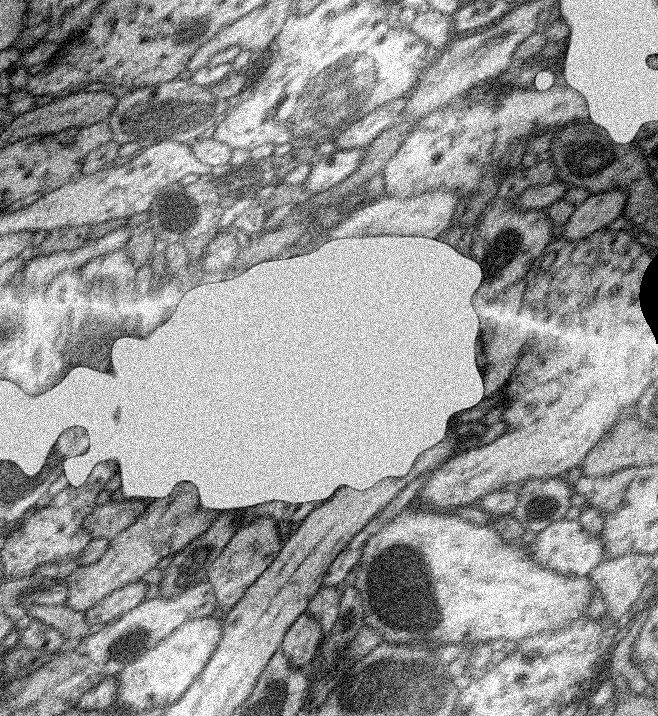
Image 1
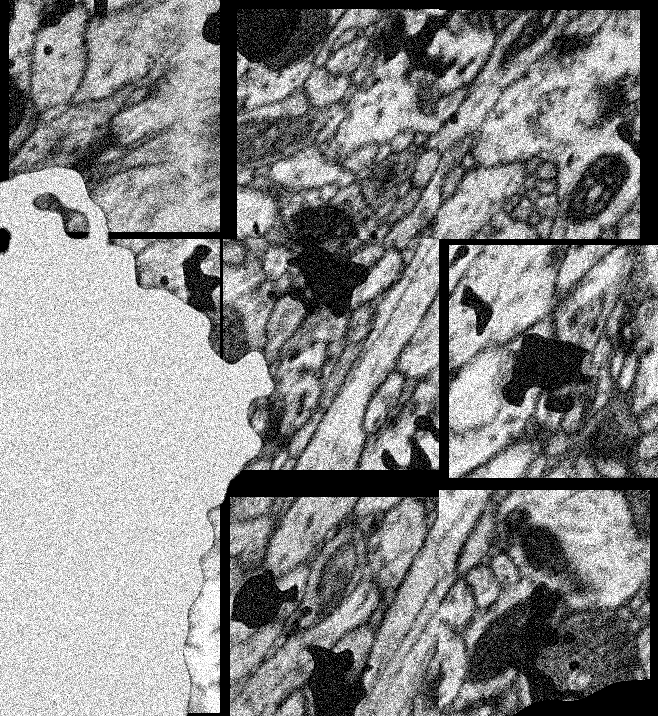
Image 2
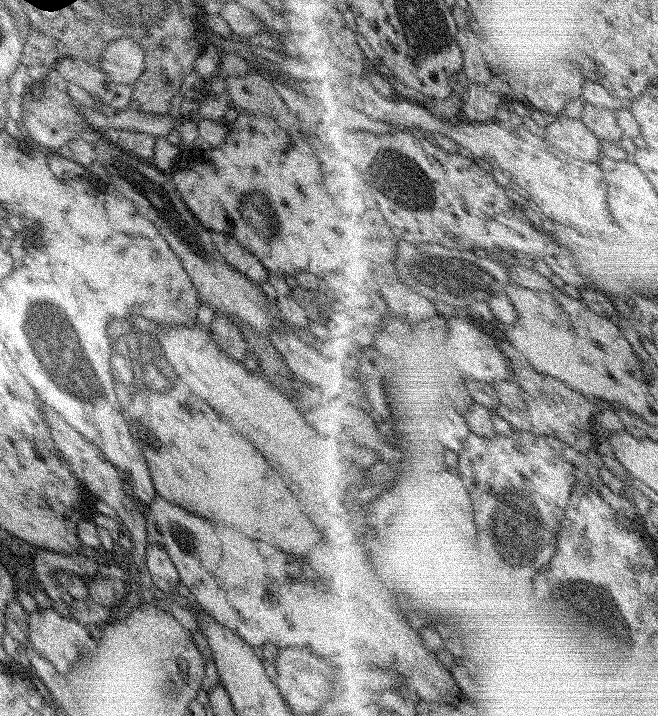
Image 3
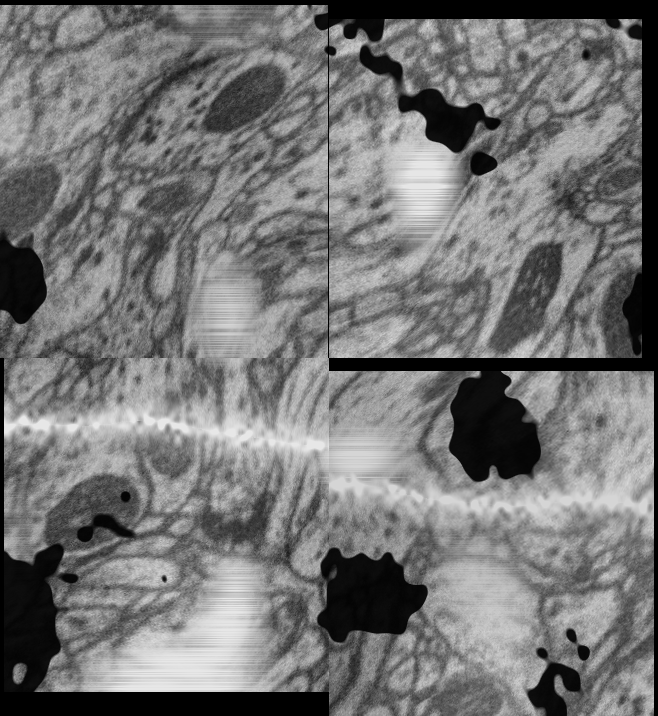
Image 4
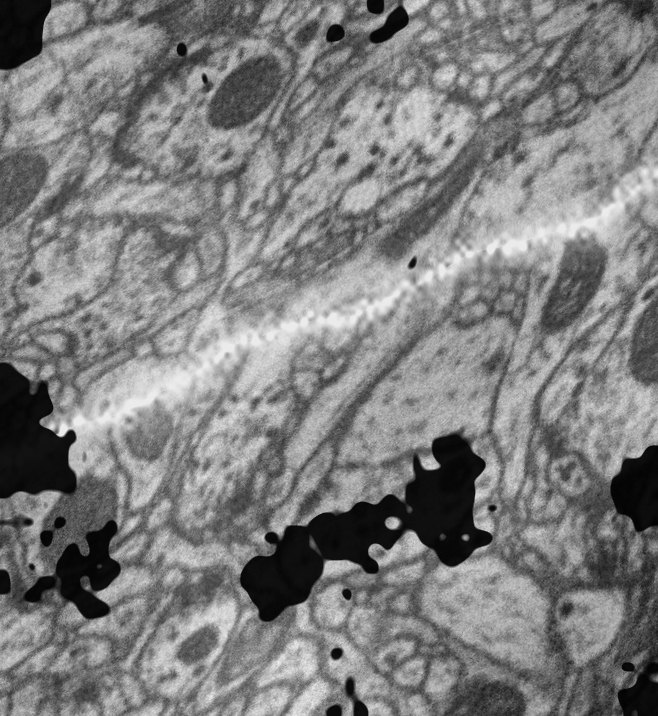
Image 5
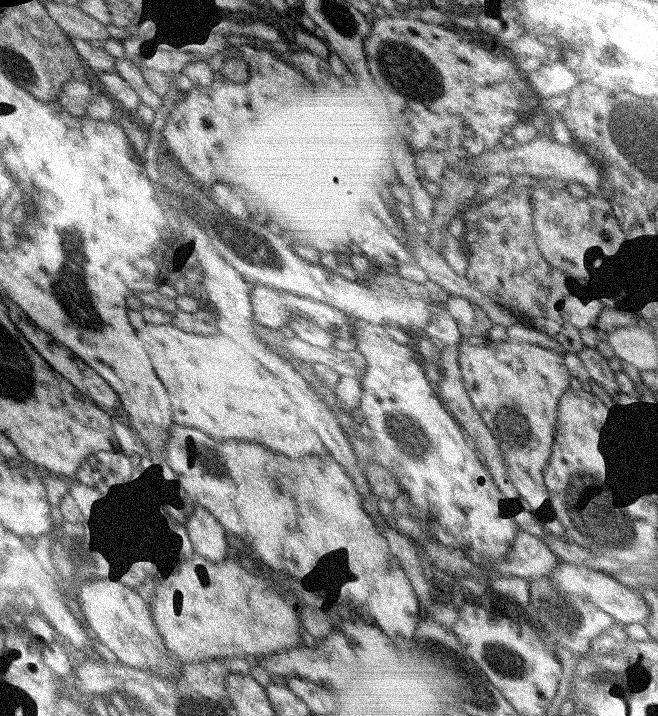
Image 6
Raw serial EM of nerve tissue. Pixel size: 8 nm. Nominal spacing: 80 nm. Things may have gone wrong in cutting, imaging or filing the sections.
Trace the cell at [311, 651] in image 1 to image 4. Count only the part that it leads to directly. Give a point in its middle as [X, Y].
[402, 681]

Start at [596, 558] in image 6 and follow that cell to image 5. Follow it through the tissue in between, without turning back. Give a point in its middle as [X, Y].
[133, 547]

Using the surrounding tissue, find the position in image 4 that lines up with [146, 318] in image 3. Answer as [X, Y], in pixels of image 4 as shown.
[459, 282]

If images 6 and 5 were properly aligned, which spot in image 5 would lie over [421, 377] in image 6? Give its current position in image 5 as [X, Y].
[239, 372]

